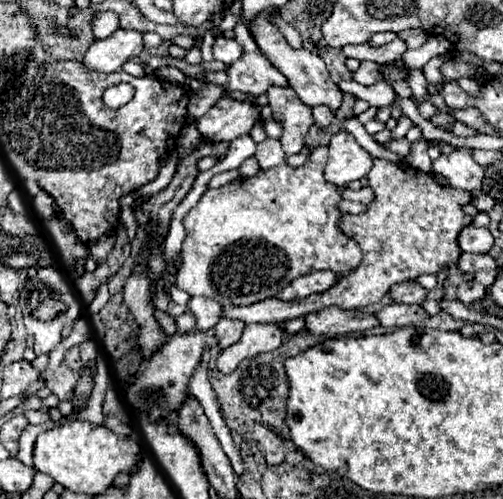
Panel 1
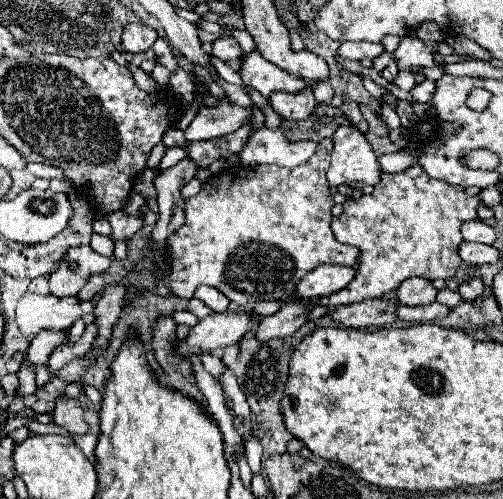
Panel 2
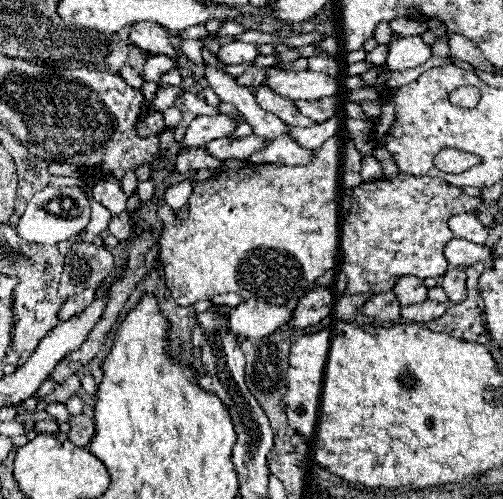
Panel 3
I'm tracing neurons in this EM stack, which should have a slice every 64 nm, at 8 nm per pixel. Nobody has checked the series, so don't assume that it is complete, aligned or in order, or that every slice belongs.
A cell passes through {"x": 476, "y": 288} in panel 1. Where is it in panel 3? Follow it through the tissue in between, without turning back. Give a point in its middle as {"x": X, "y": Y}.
{"x": 454, "y": 283}

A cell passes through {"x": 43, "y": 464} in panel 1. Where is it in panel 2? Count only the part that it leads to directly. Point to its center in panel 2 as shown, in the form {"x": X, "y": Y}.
{"x": 55, "y": 470}

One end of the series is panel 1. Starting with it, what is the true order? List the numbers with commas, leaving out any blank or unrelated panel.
1, 2, 3

